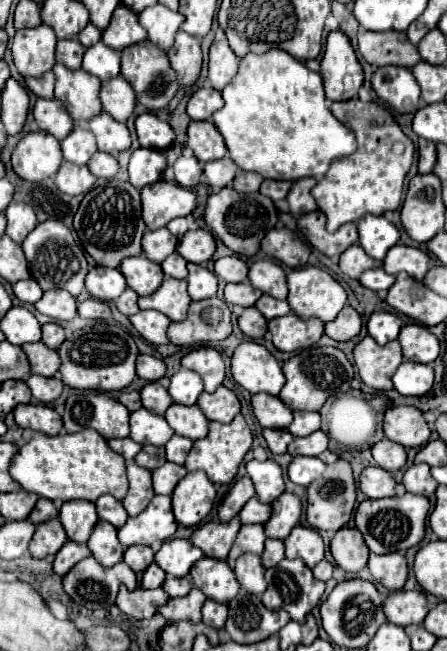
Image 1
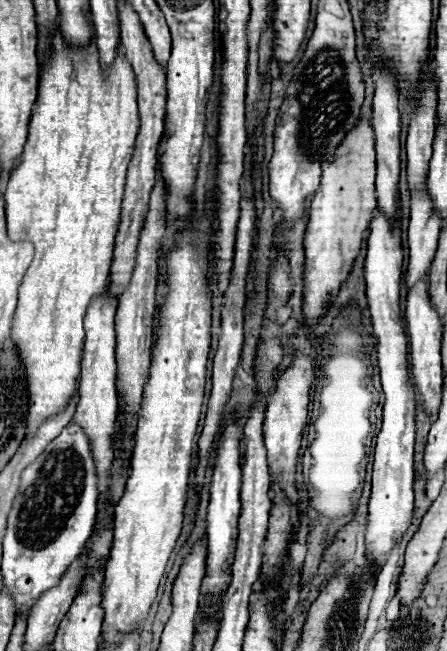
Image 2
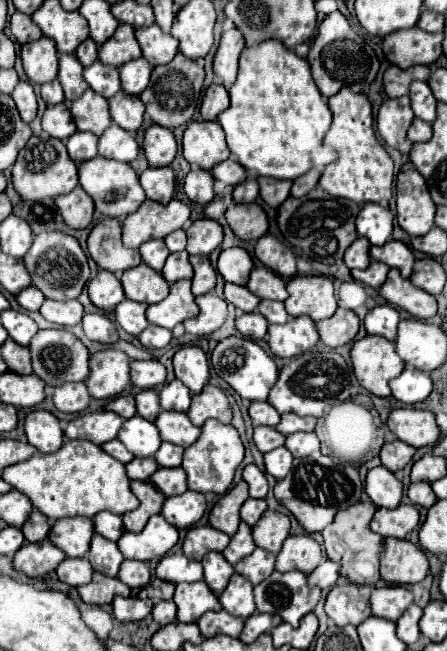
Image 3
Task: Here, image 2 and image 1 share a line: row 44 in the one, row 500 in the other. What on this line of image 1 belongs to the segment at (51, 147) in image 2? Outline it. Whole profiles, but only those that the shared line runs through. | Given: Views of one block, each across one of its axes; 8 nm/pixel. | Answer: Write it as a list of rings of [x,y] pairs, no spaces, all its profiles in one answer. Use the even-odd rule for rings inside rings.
[[[92,428],[58,436],[34,432],[32,440],[16,454],[10,474],[24,490],[48,498],[56,504],[68,500],[96,502],[102,494],[112,494],[116,500],[122,500],[128,492],[124,458],[112,452],[106,440]]]

